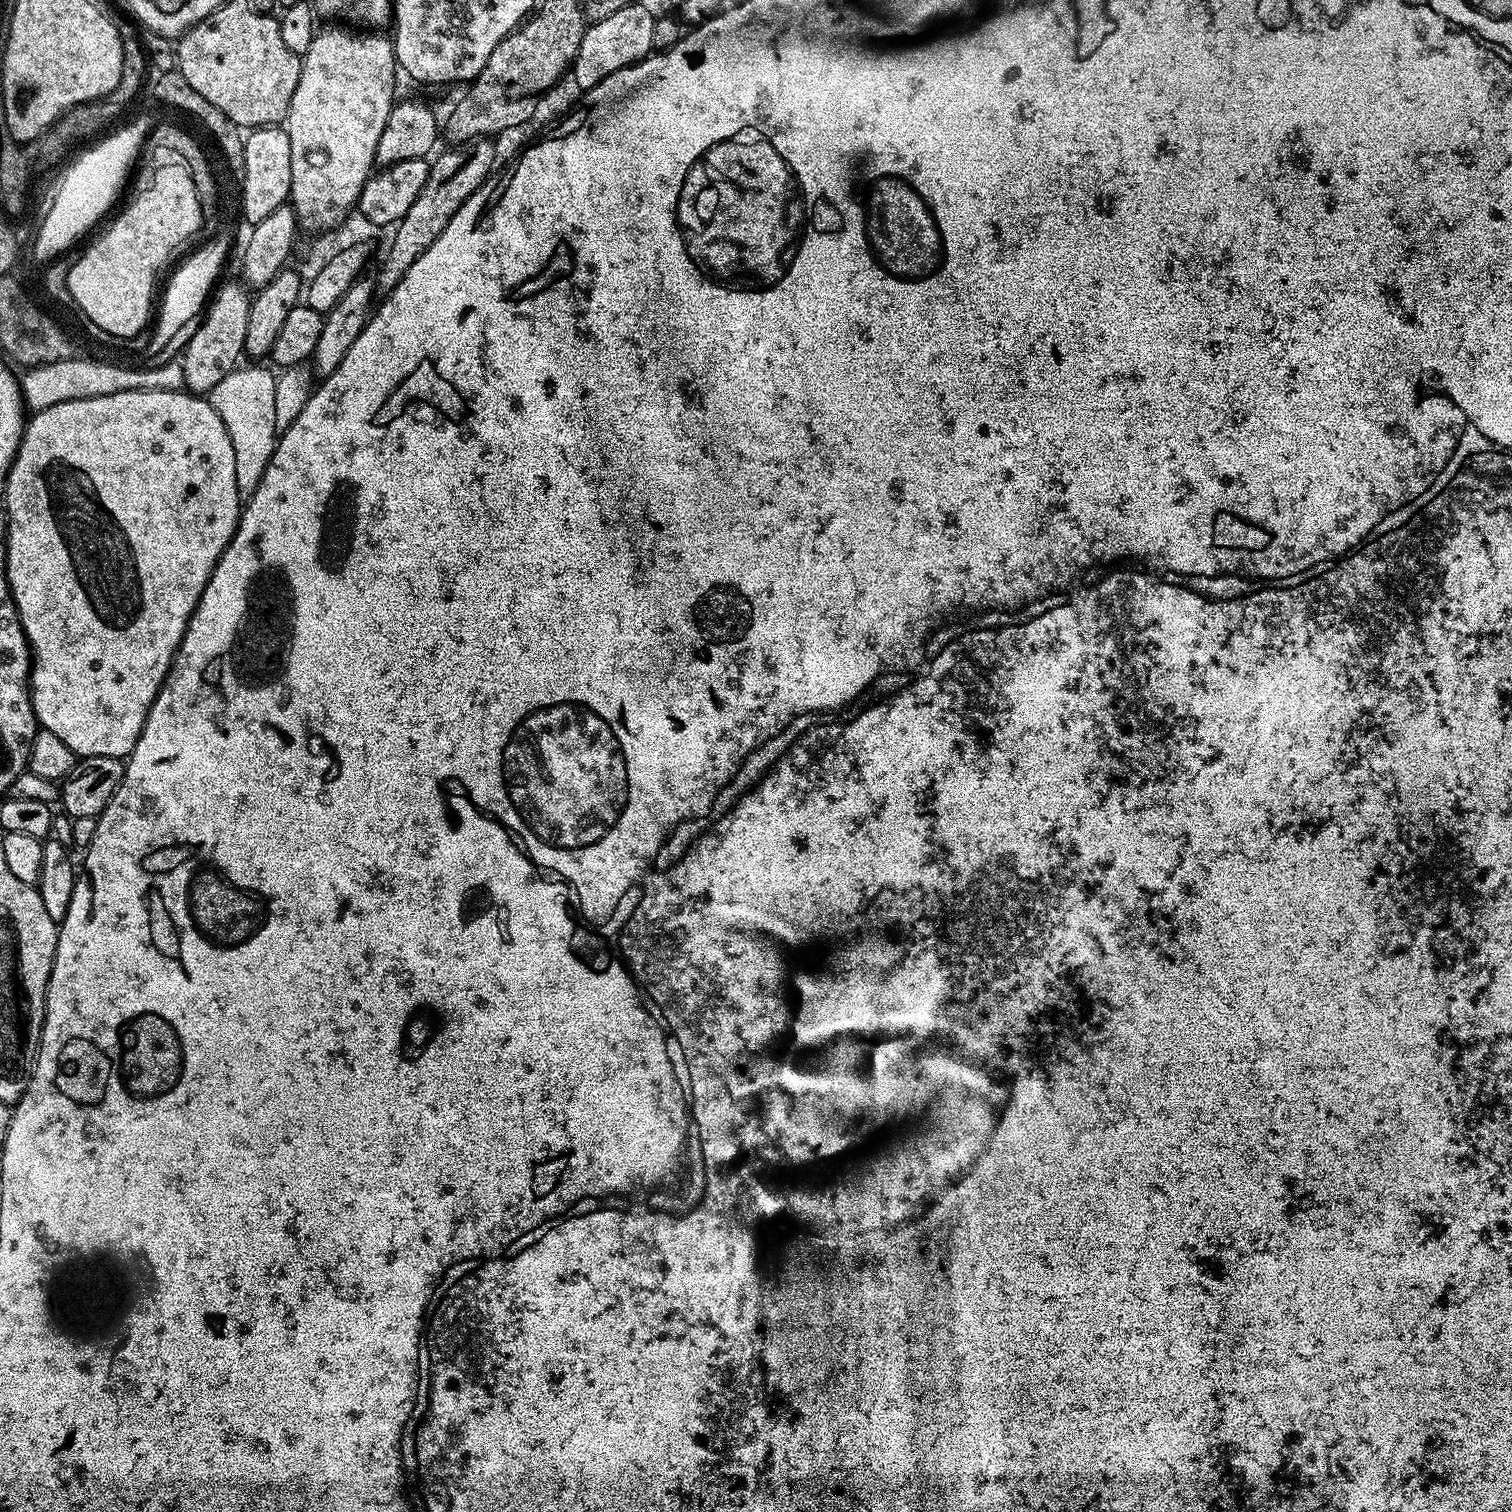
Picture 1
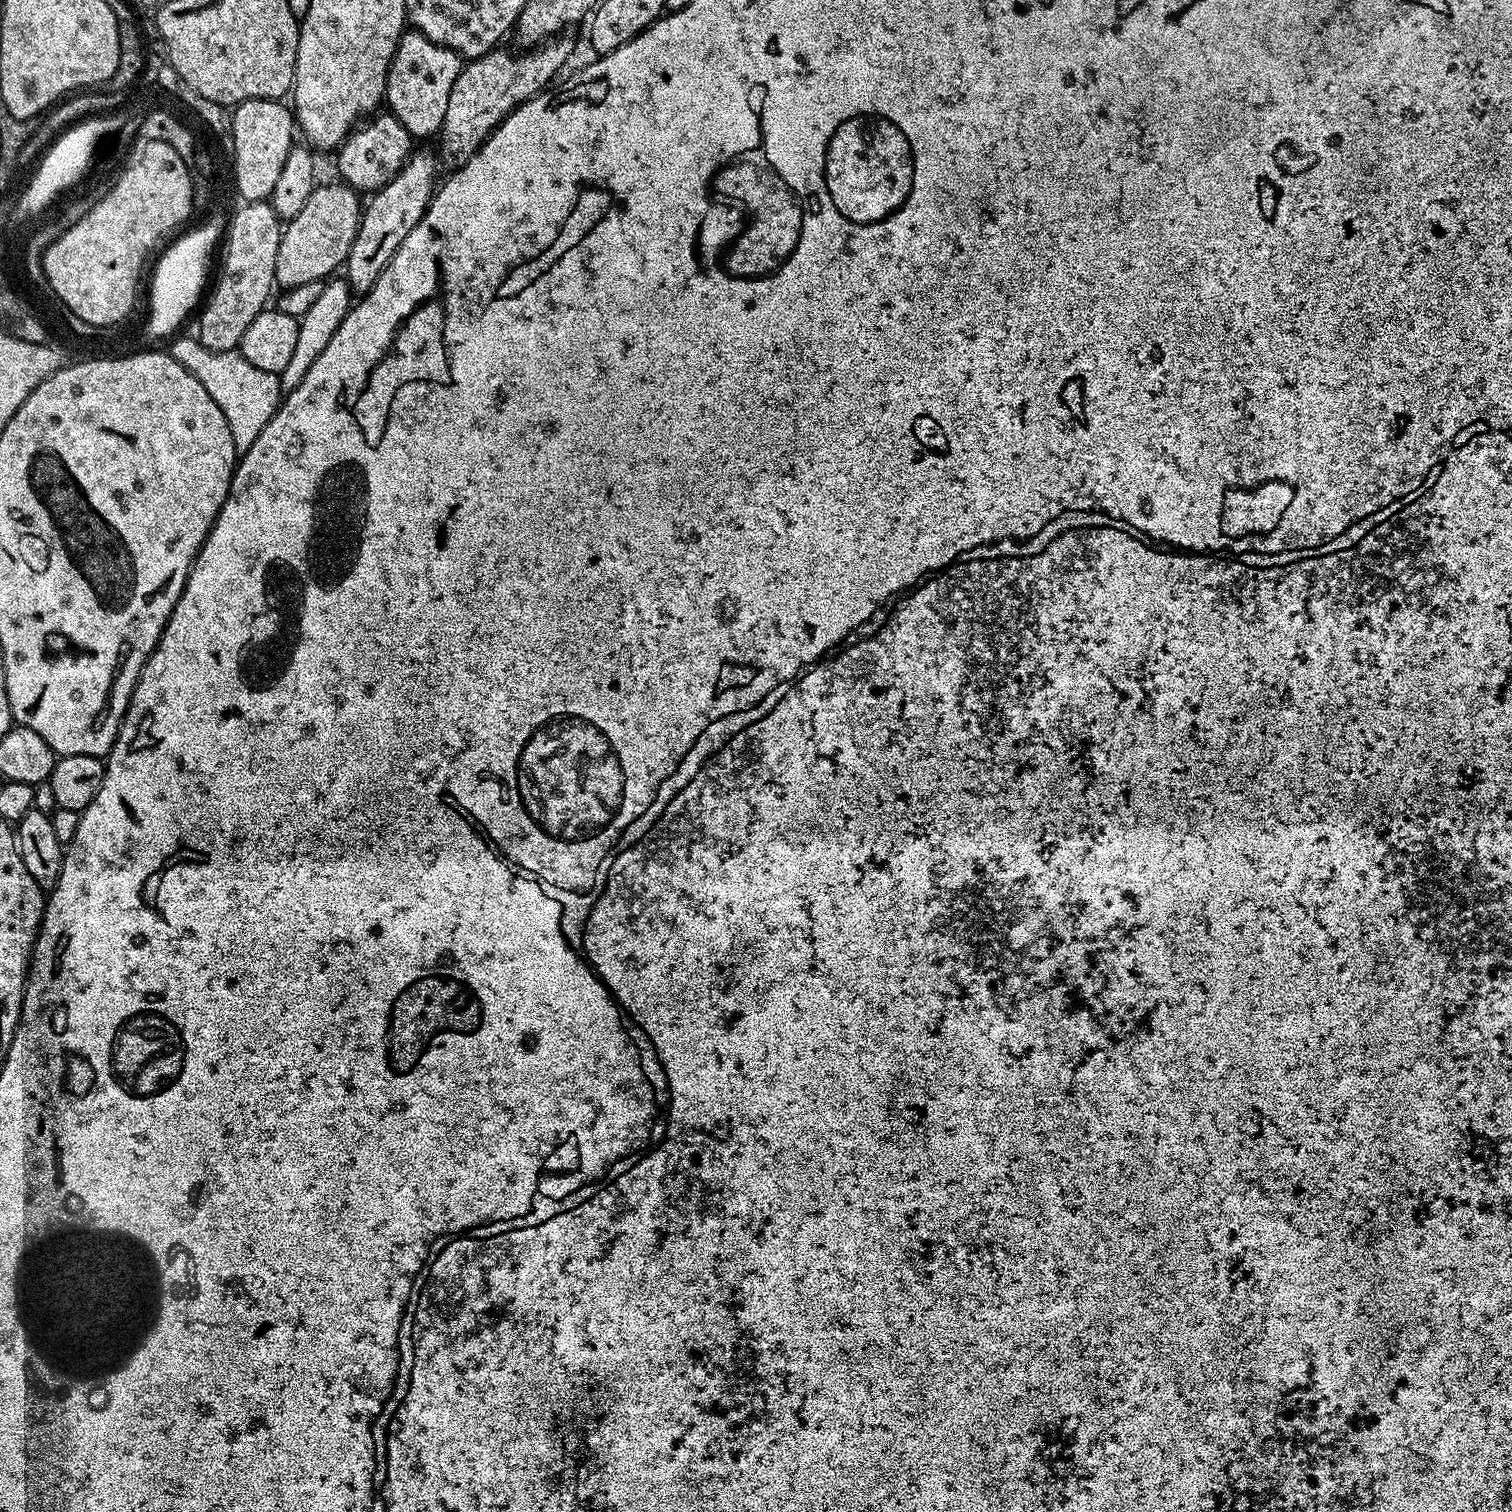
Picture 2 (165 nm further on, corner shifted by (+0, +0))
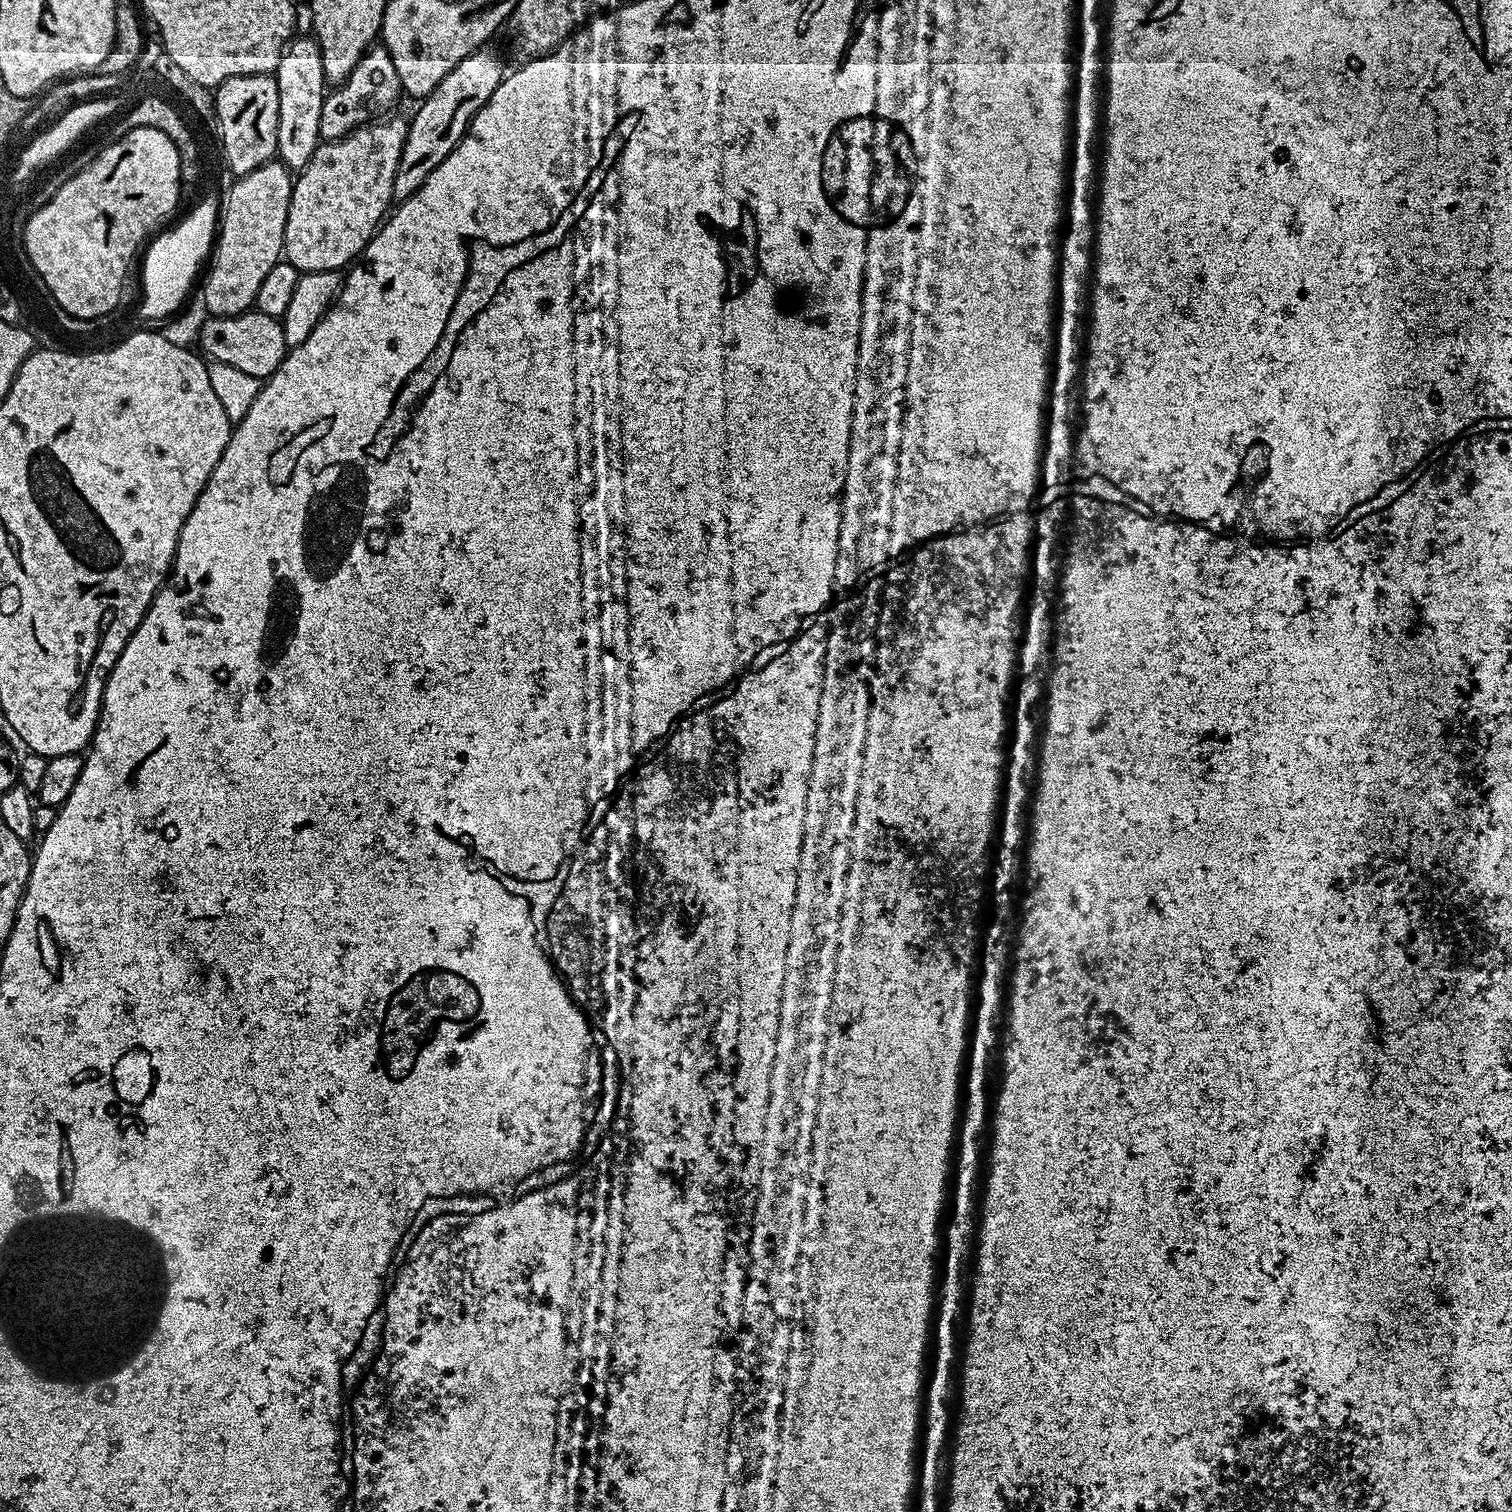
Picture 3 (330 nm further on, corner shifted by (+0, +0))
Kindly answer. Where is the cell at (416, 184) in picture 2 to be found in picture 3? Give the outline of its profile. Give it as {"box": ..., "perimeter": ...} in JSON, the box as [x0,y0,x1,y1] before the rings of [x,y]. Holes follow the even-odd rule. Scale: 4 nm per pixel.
{"box":[392,47,506,201],"perimeter":[[[487,47],[478,48],[462,58],[462,62],[458,62],[458,66],[454,66],[442,82],[438,82],[436,89],[419,101],[420,109],[408,120],[406,142],[402,146],[398,174],[394,178],[392,195],[397,201],[405,200],[420,189],[422,182],[426,182],[426,178],[430,178],[430,174],[469,135],[476,112],[486,106],[490,94],[498,90],[500,81],[506,75],[506,67],[494,53],[488,51]]]}

